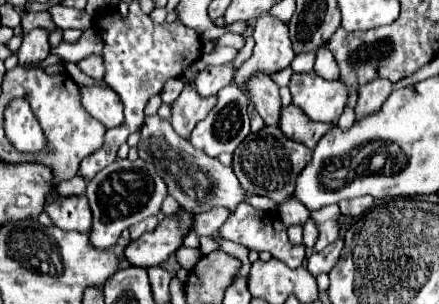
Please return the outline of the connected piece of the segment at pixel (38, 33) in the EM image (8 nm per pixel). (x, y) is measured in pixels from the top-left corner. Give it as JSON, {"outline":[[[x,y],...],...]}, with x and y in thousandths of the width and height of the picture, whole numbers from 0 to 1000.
{"outline":[[[75,99],[75,105],[57,112],[52,145],[39,164],[43,217],[75,224],[75,217],[93,211],[112,184],[112,138],[107,138],[107,125],[112,125],[112,112],[103,112],[103,99]]]}

